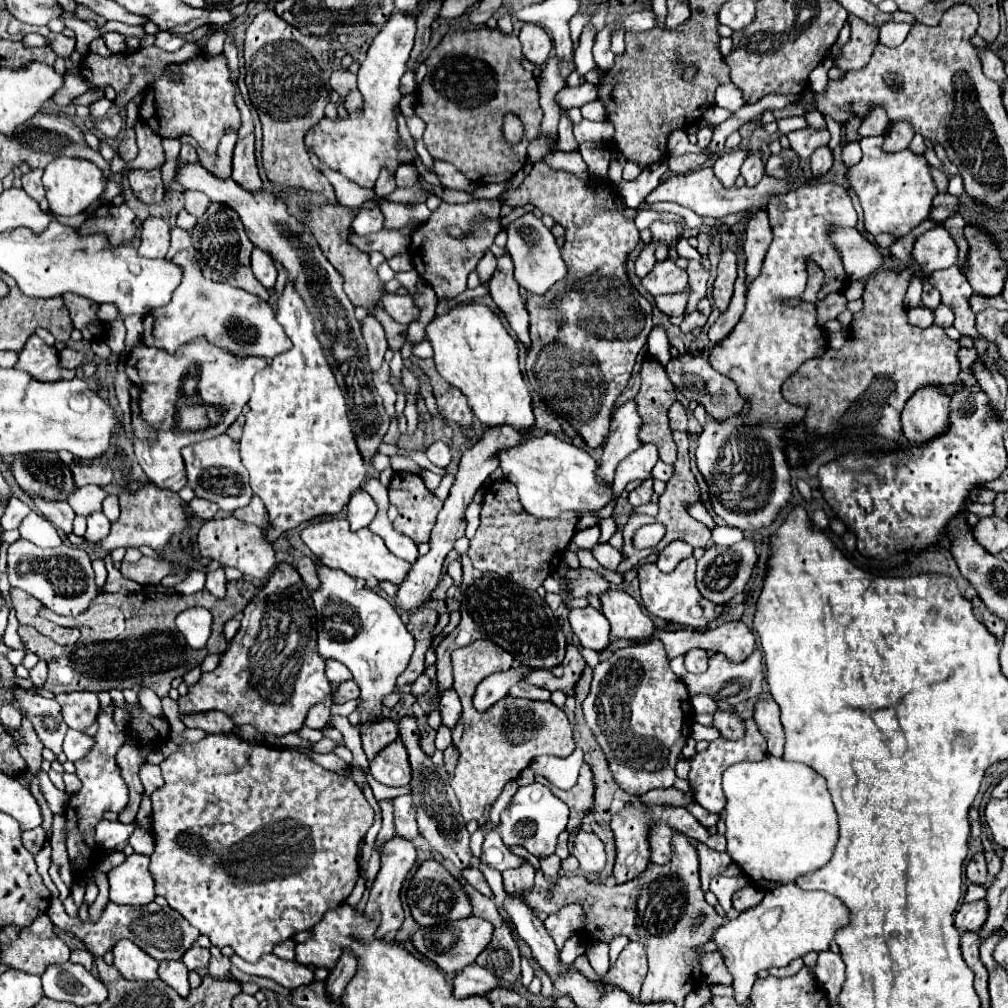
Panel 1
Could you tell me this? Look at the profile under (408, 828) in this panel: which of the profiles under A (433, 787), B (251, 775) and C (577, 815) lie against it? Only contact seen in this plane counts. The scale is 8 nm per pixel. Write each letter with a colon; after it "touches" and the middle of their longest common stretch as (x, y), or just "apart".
A: touches (414, 816)
B: apart
C: apart

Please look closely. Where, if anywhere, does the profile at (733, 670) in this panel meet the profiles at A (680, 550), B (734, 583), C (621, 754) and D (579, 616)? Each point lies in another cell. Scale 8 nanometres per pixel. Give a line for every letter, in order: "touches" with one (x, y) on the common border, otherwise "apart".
A: apart
B: apart
C: touches (686, 687)
D: apart

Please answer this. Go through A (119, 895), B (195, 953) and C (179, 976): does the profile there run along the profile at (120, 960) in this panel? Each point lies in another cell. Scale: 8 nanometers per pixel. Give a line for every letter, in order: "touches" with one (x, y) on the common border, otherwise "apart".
A: apart
B: apart
C: touches (157, 970)

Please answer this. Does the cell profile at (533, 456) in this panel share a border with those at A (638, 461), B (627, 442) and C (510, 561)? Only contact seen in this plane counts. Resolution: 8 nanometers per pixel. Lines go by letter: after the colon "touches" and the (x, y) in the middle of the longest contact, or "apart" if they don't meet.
A: touches (613, 489)
B: touches (600, 476)
C: touches (533, 514)

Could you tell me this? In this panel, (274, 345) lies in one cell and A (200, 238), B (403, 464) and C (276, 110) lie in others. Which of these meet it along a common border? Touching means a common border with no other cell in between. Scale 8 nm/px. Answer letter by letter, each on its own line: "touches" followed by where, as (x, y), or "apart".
A: touches (224, 282)
B: apart
C: apart

